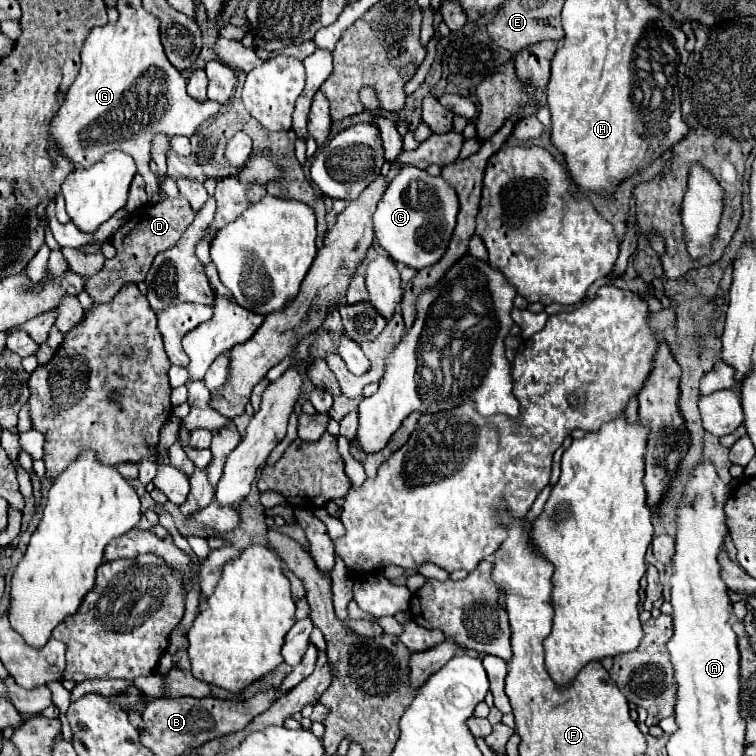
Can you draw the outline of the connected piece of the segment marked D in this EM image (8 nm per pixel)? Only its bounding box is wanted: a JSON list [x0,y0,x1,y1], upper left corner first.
[85,197,193,303]

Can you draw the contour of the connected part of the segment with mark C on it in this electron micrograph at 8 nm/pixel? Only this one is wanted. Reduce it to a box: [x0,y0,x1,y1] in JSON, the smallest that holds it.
[373,165,459,269]

